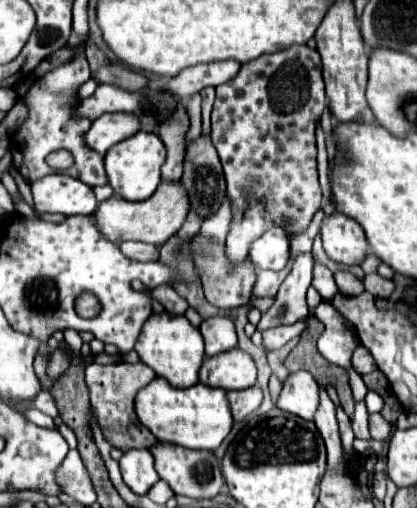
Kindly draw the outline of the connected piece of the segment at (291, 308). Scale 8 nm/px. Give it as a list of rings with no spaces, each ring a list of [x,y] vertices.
[[[310,253],[300,255],[294,261],[292,271],[280,285],[274,305],[262,315],[258,329],[276,327],[276,325],[292,325],[308,317],[306,291],[312,281],[312,265],[314,265],[314,259]]]

